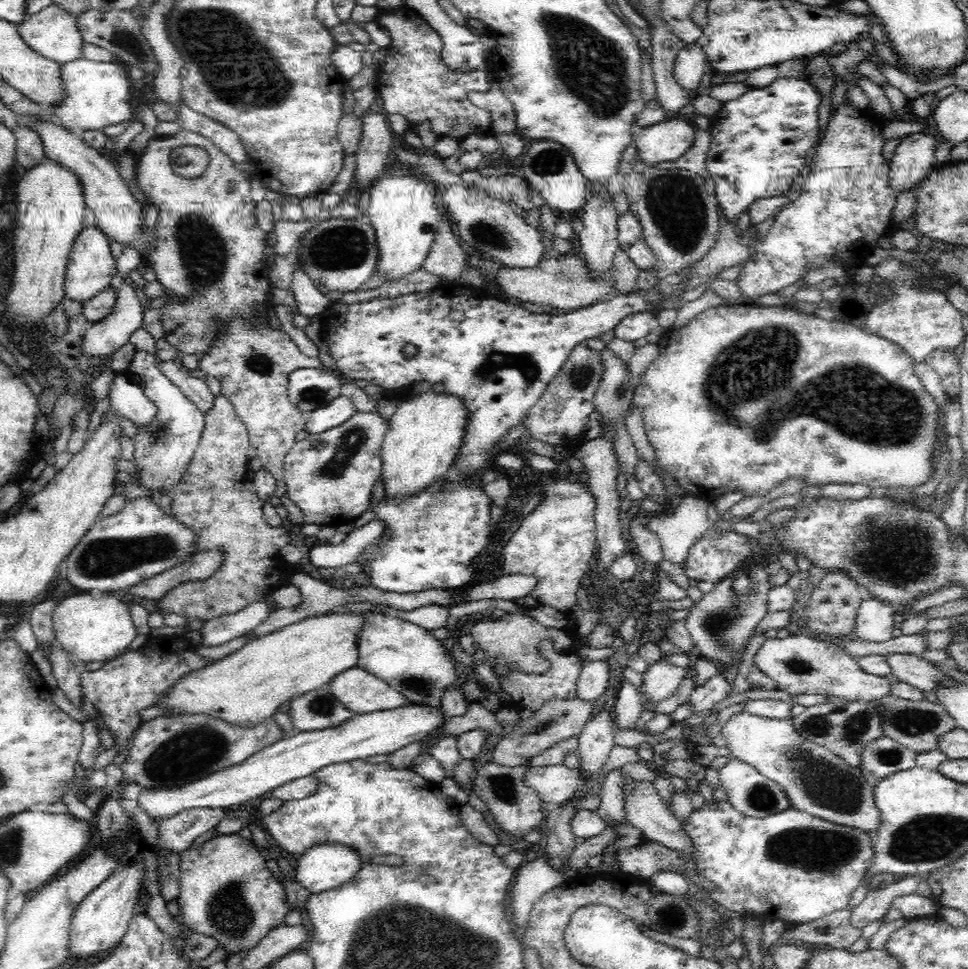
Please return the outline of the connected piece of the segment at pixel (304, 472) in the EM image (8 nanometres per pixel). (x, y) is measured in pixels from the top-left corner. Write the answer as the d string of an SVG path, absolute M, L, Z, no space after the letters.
M356 411L342 424L320 434L308 433L305 439L295 442L284 458L284 480L287 497L302 511L304 524L338 527L340 524L353 522L366 512L372 487L381 476L380 453L387 430L388 421L381 418L377 411Z

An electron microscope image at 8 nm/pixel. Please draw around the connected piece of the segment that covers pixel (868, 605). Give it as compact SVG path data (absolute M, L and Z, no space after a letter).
M864 597L858 608L855 619L856 640L859 642L887 642L894 638L893 630L896 627L895 613L892 606L876 597Z

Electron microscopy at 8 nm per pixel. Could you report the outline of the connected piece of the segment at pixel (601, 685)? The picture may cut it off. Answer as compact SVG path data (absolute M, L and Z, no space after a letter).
M608 658L590 661L581 668L576 684L577 697L580 700L596 700L602 696L608 687L610 678L610 665Z

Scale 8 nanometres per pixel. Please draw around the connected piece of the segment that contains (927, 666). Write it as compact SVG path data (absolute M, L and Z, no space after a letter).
M888 654L886 662L891 666L892 675L921 692L935 692L936 688L948 682L948 676L934 665L912 654Z

